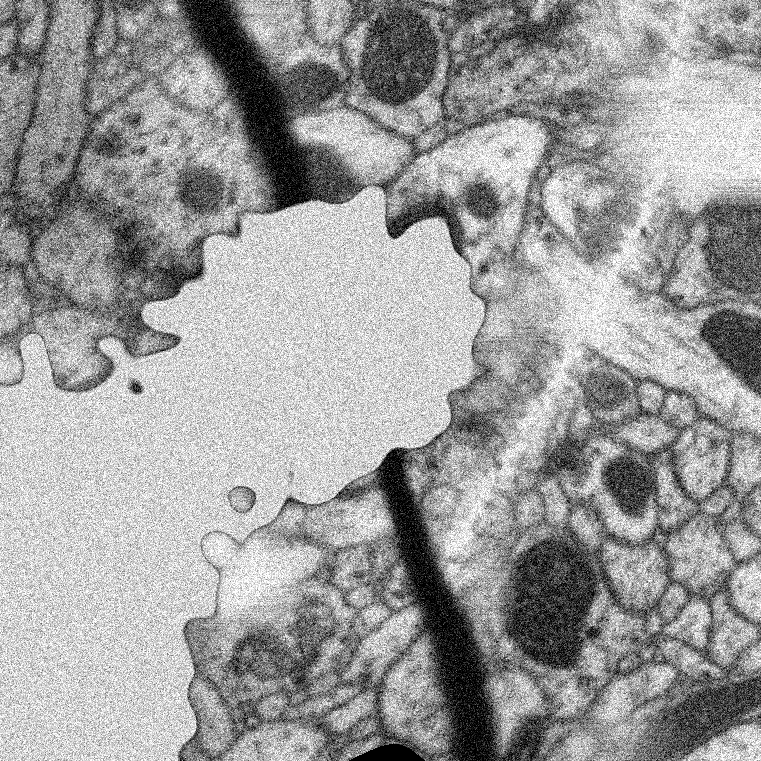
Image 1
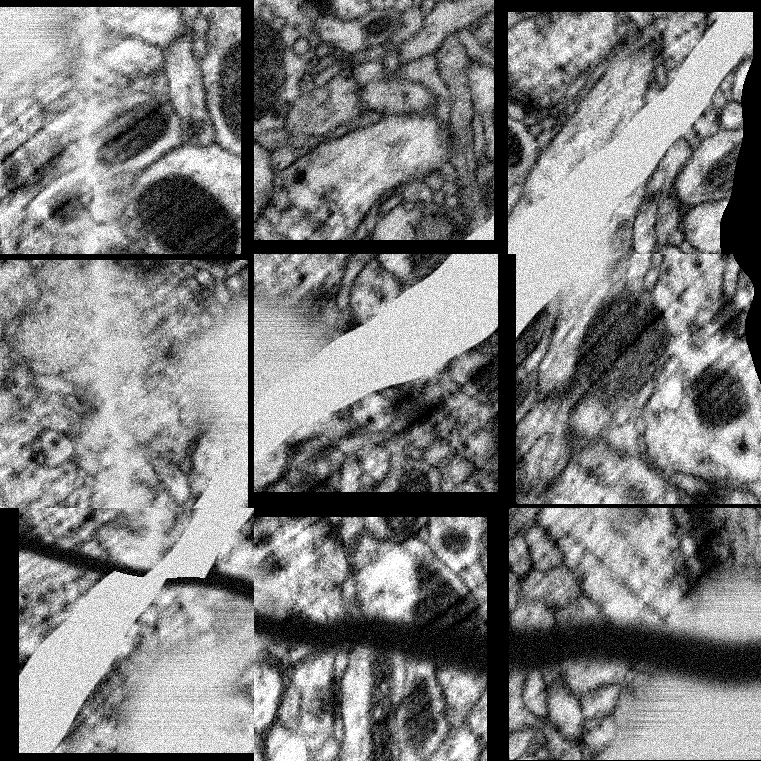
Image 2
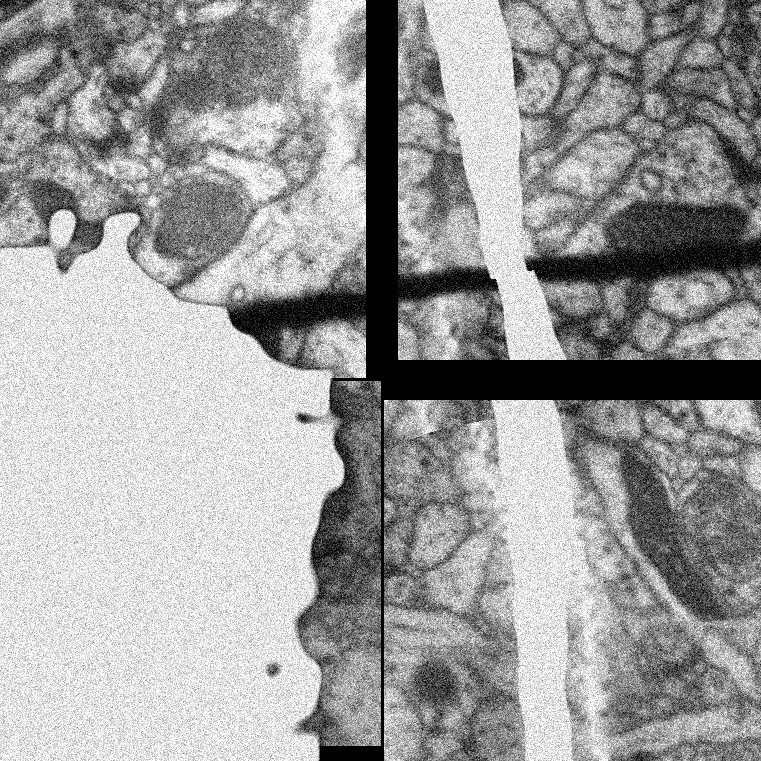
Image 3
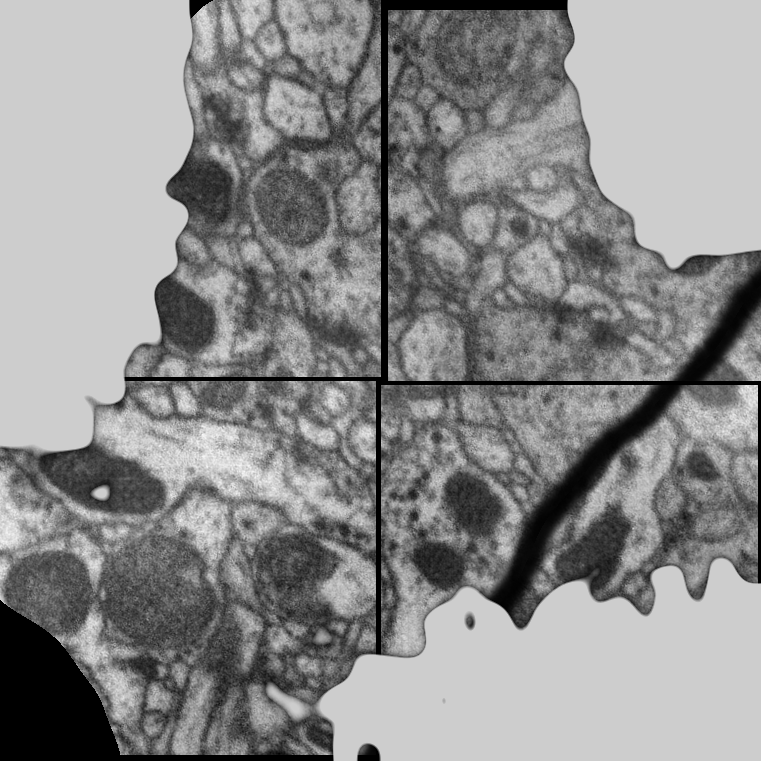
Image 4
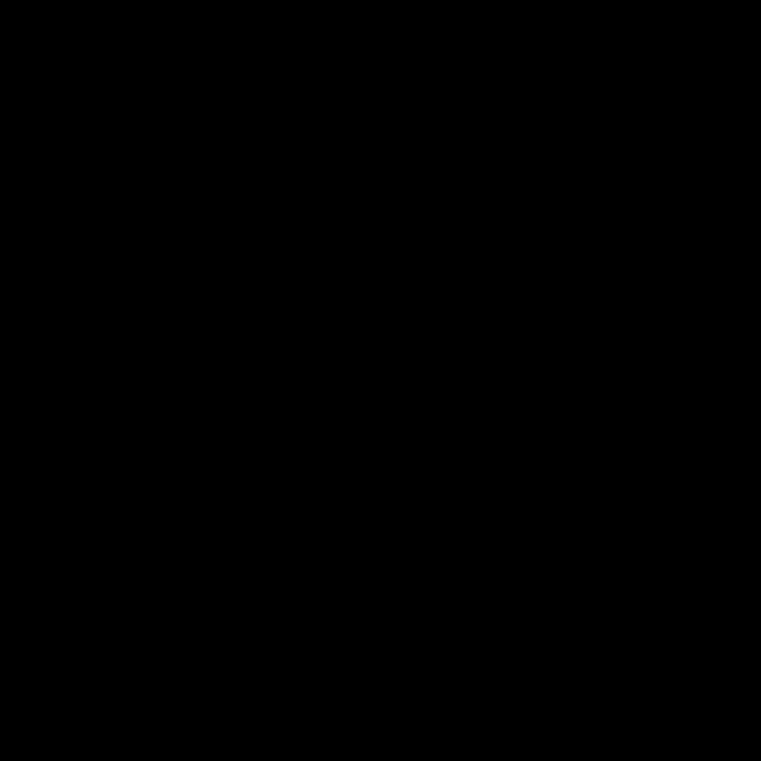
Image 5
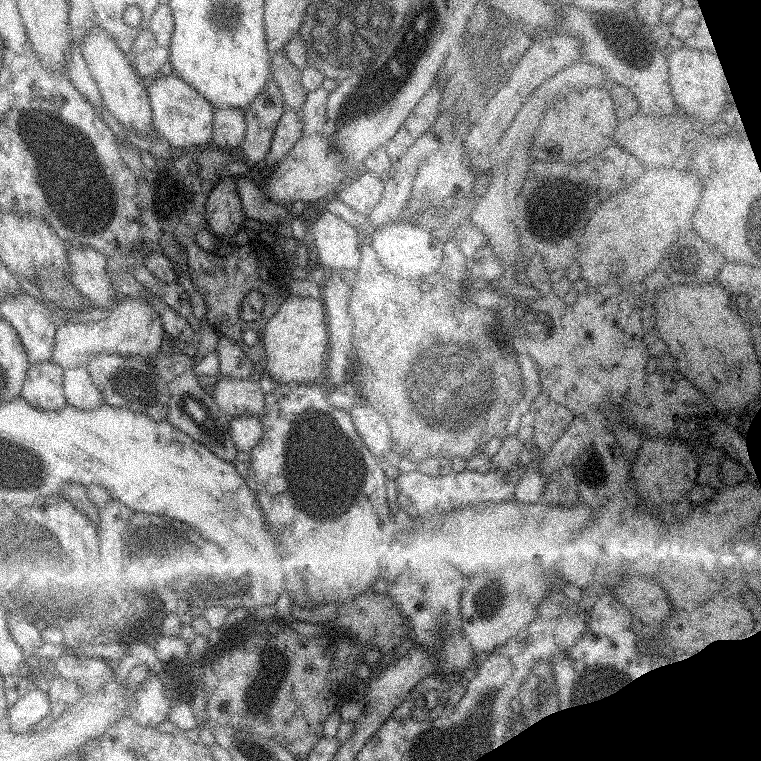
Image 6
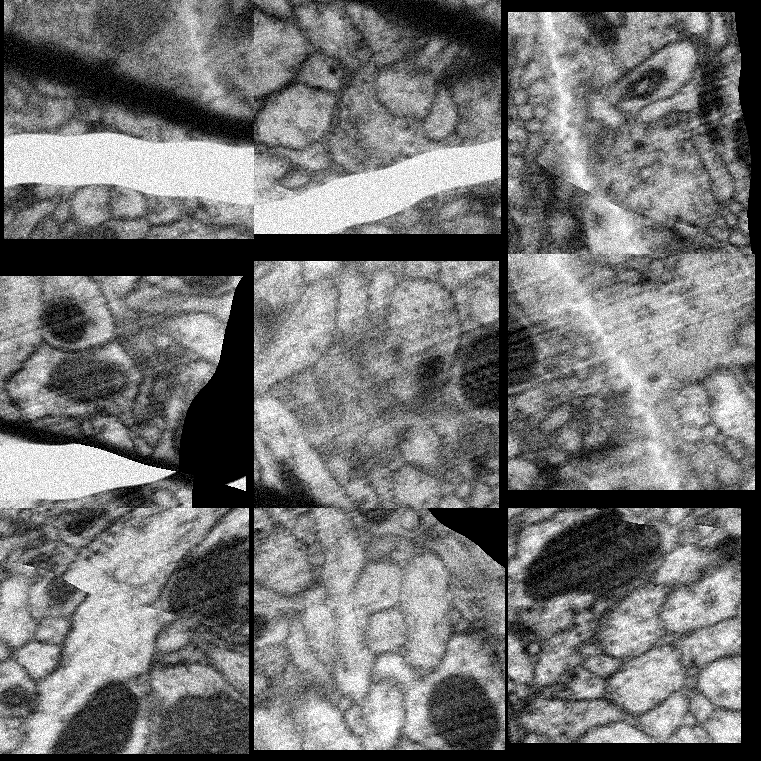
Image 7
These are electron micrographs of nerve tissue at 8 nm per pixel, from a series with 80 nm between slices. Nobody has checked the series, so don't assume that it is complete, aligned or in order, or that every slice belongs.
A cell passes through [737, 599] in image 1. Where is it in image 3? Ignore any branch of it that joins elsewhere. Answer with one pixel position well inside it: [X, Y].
[614, 12]

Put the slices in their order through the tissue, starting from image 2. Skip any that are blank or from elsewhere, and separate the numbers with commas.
2, 4, 1, 7, 6, 3

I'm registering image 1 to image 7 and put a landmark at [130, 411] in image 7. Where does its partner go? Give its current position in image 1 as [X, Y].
[435, 13]

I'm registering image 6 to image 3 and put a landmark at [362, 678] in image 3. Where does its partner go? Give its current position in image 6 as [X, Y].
[603, 257]

